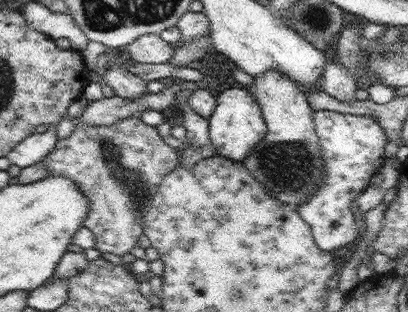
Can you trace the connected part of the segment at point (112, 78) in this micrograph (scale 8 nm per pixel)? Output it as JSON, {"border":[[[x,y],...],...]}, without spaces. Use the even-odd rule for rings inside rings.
{"border":[[[110,66],[106,71],[104,79],[114,91],[115,96],[122,99],[140,99],[148,93],[147,83],[129,73],[126,67]]]}

